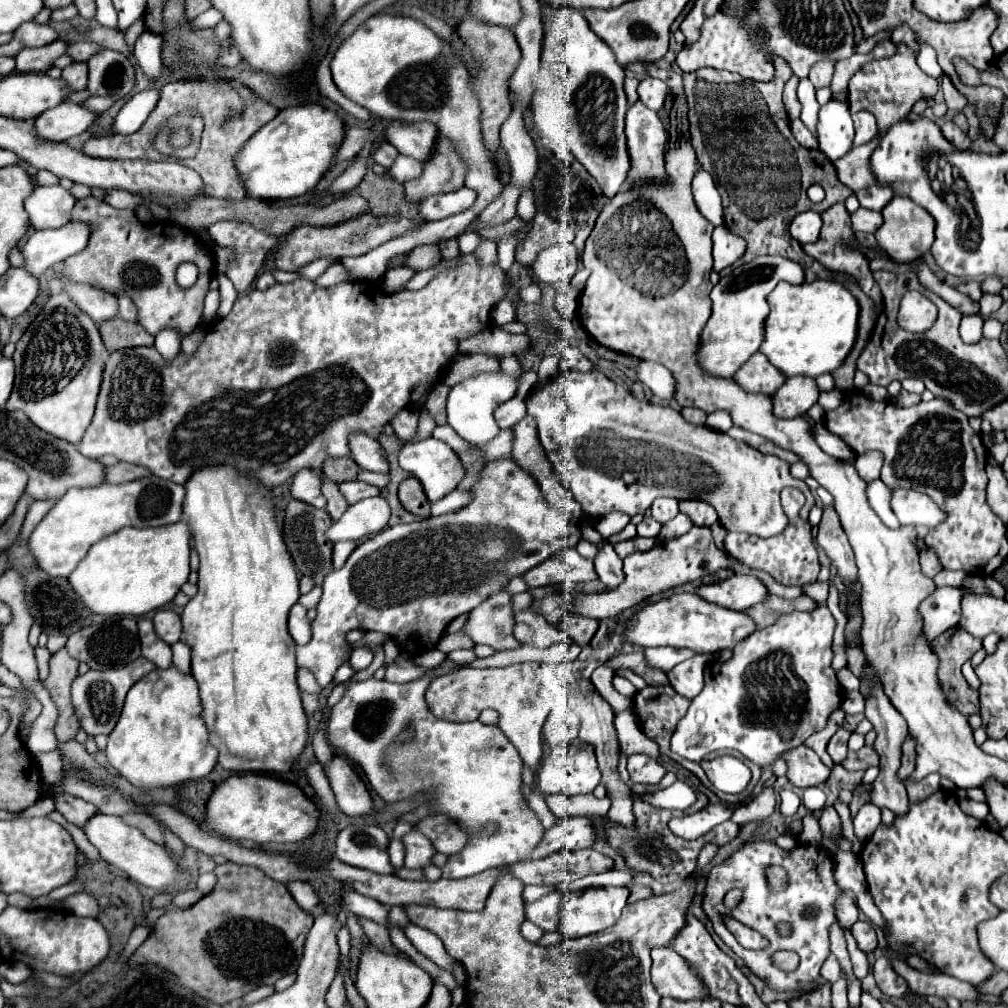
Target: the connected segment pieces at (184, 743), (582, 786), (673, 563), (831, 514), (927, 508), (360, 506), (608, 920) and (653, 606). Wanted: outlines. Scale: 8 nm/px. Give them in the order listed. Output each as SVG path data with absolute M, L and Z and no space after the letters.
M174 664L166 670L152 670L144 678L140 678L128 692L126 704L122 708L120 720L112 734L108 736L106 756L110 764L118 770L120 776L130 780L134 786L154 788L154 786L170 786L192 778L202 778L212 772L216 764L218 750L208 742L208 730L200 718L200 698L198 686L192 674L182 674Z
M572 742L566 746L554 748L544 760L540 774L536 776L536 784L540 784L540 792L544 796L548 794L566 794L566 796L576 796L576 794L590 794L598 784L600 784L600 770L594 754L594 746L590 742L584 742L582 746L574 746Z
M694 526L688 534L656 544L654 548L650 548L648 552L636 552L628 558L624 558L624 582L614 588L614 590L604 590L604 592L582 592L576 596L564 596L564 594L546 594L542 600L534 600L532 602L532 610L542 614L546 618L548 624L552 626L560 626L560 620L564 618L564 614L572 612L578 616L586 616L586 618L602 618L602 616L616 616L618 612L632 608L636 604L642 604L648 596L652 594L660 594L664 590L670 590L678 584L684 582L692 582L704 574L712 574L720 568L728 566L728 554L724 550L718 550L710 528L698 528Z
M824 508L824 516L818 526L818 546L830 558L832 568L842 578L844 594L848 594L848 584L856 580L858 568L854 564L854 556L852 556L848 538L844 536L844 530L840 528L840 520L832 508Z
M896 488L892 490L890 506L902 526L910 524L934 528L944 520L944 512L930 500L930 496L924 496L922 492Z
M382 496L364 498L358 504L350 506L346 514L334 522L328 530L332 542L340 540L362 540L388 524L390 506Z
M602 886L602 888L586 888L578 892L566 892L562 896L562 918L560 932L564 938L582 938L588 934L596 934L600 930L610 928L618 922L628 898L628 888L624 886Z
M674 594L656 602L640 606L624 624L624 638L632 646L640 648L688 648L698 654L716 654L726 648L734 648L738 642L748 638L756 630L754 622L736 610L728 610L716 604L710 604L696 594Z

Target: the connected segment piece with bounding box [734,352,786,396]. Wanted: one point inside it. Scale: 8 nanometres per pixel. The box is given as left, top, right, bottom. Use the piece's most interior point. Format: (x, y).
(759, 376)

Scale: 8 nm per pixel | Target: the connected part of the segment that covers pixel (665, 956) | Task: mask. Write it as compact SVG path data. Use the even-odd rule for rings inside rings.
M656 946L652 948L652 984L658 990L660 996L670 996L676 1000L704 1000L708 996L708 986L704 980L700 980L700 974L692 964L688 964L678 952L674 952L670 946Z

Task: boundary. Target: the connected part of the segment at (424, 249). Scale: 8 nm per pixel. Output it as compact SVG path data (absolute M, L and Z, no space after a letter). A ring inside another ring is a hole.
M418 246L418 248L414 248L408 256L406 256L406 260L404 260L404 264L406 266L410 266L410 268L414 268L416 272L420 272L420 270L428 270L428 268L432 268L434 264L438 264L440 262L440 248L438 246Z

